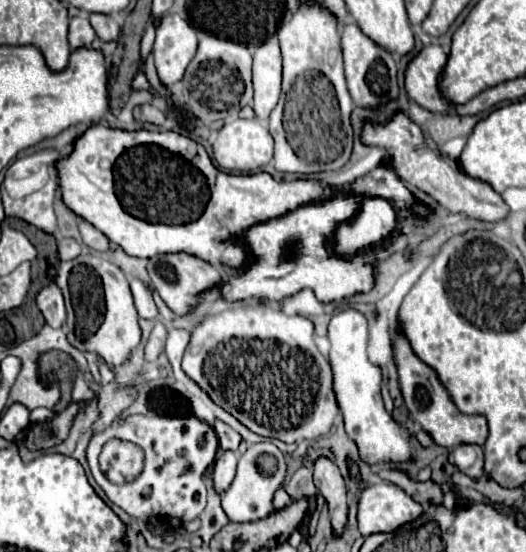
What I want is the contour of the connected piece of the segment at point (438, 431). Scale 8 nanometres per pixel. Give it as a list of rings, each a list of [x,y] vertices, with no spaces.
[[[397,331],[395,341],[393,341],[393,351],[395,351],[395,361],[397,361],[397,371],[399,371],[399,381],[403,387],[403,397],[409,409],[409,415],[421,423],[421,427],[435,439],[437,445],[455,449],[455,445],[463,443],[475,443],[483,445],[487,441],[487,419],[483,415],[465,415],[461,413],[455,403],[451,401],[449,393],[443,389],[441,381],[437,379],[437,373],[419,361],[415,353],[411,351],[407,339]]]

